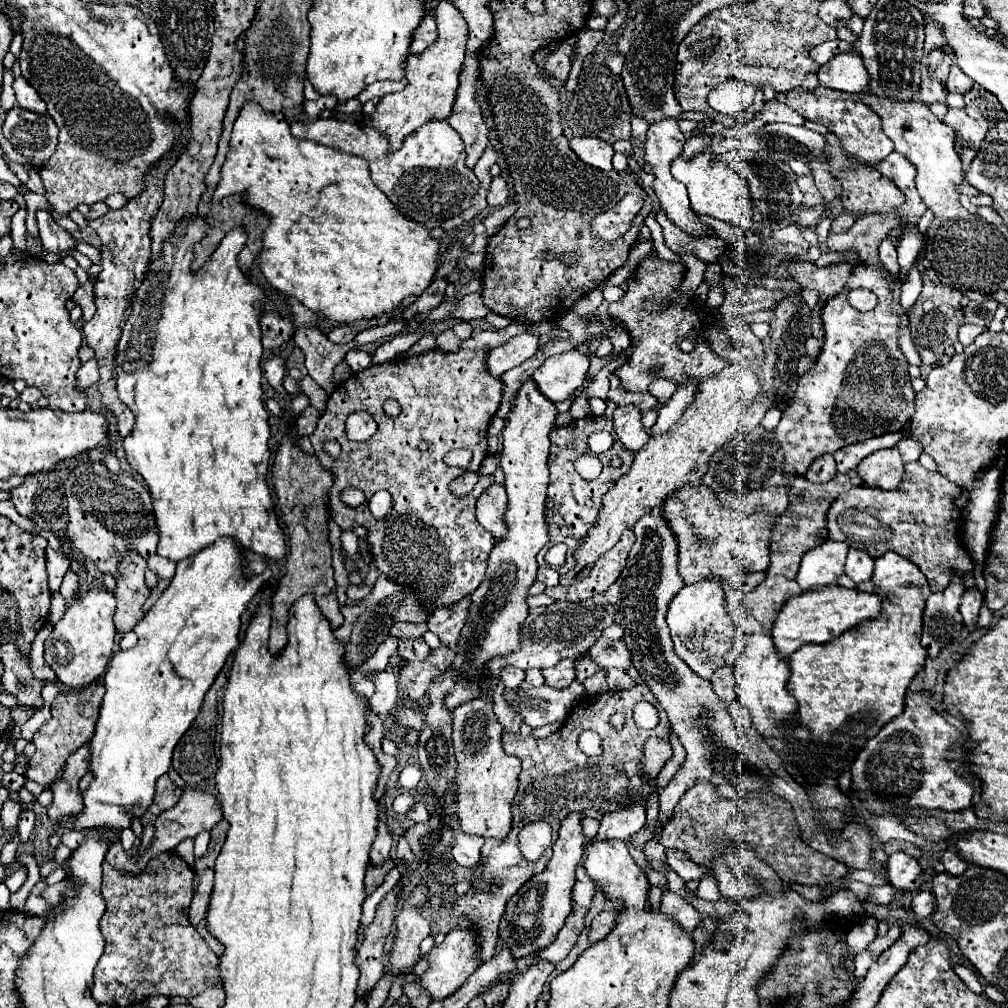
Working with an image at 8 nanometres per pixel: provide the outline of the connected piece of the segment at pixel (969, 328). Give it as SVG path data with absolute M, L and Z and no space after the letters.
M964 323L962 327L960 327L960 331L958 331L958 341L966 347L966 345L970 345L974 339L976 339L976 335L978 333L982 333L986 327L980 327L980 325L968 325L968 323Z

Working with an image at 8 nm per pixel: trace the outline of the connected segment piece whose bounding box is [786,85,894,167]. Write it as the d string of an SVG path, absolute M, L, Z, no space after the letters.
M818 85L814 91L804 91L802 87L796 87L786 93L786 105L798 111L804 119L812 123L820 123L830 133L834 133L840 139L842 149L848 155L852 155L854 161L858 161L858 165L876 167L882 159L886 159L894 151L892 141L882 131L880 117L856 93L844 93L822 85Z

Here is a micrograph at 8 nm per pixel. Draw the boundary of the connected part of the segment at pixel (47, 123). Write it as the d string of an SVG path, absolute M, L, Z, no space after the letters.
M12 107L4 119L4 137L34 167L44 167L58 145L58 127L48 113Z

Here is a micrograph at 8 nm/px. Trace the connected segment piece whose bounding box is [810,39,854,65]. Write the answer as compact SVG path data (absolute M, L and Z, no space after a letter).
M840 39L826 41L826 43L816 45L816 47L810 51L810 57L812 57L818 65L824 65L824 63L828 63L836 53L842 53L842 49L854 49L854 45L852 45L852 43L846 43L846 41L840 41Z

